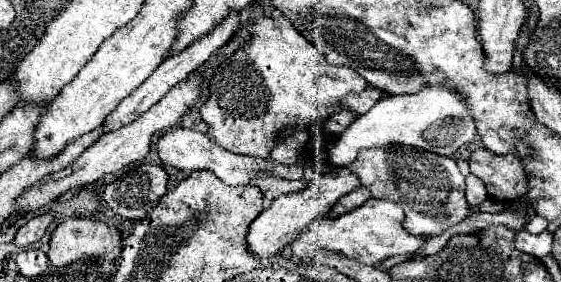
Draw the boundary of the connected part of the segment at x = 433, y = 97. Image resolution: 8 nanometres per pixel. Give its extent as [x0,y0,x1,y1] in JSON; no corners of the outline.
[329,84,477,168]

